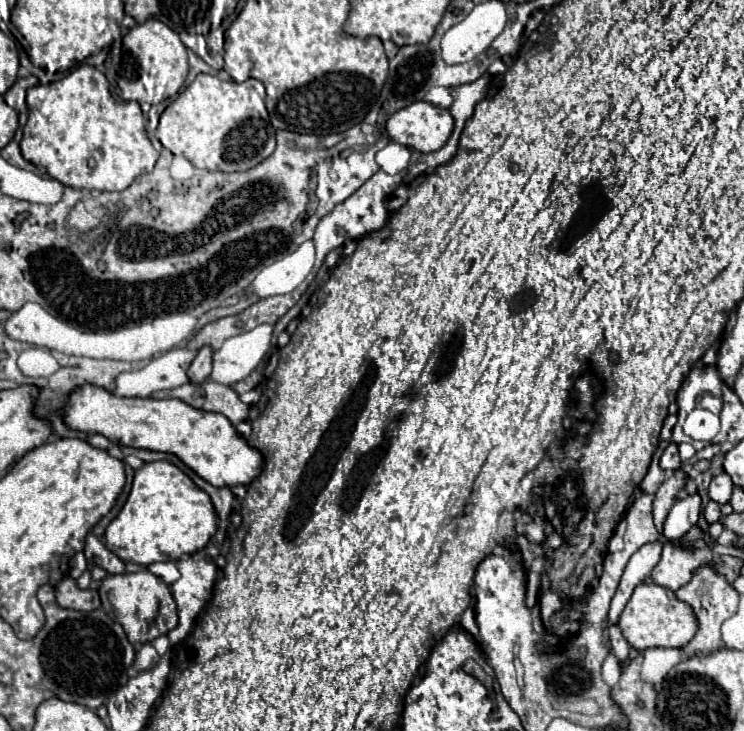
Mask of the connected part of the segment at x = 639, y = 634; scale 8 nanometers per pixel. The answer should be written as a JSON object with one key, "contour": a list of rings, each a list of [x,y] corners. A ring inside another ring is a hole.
{"contour":[[[642,583],[634,589],[630,601],[626,603],[618,627],[630,647],[646,651],[652,647],[684,647],[694,637],[698,623],[690,605],[678,601],[674,593],[656,583]]]}

